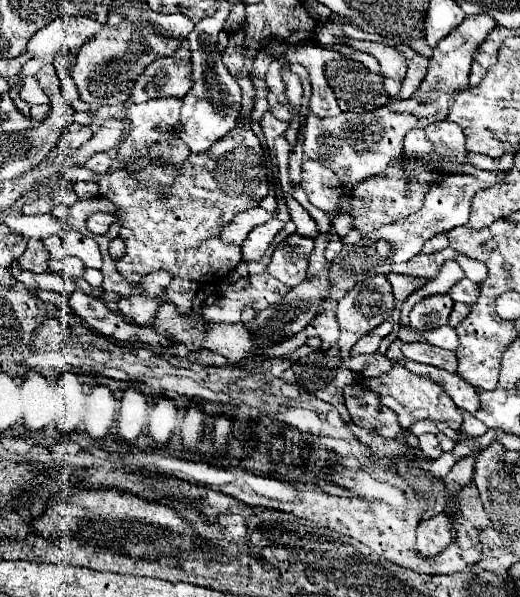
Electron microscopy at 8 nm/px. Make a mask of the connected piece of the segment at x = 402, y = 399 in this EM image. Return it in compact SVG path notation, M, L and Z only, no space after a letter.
M394 361L392 369L386 375L380 375L380 377L374 377L374 379L362 379L362 385L368 387L370 391L374 391L380 397L380 401L398 415L398 421L404 429L408 429L418 419L430 417L432 421L446 421L452 429L460 431L460 425L463 421L462 413L454 405L450 395L446 391L442 391L438 387L438 383L434 383L432 379L420 377L420 375L408 371L400 361Z

